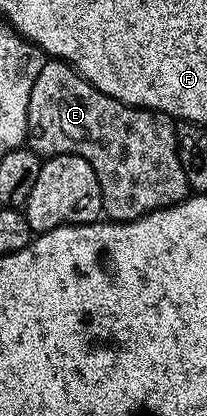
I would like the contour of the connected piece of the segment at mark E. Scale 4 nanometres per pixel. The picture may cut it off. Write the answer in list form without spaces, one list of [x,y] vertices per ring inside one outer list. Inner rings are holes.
[[[49,60],[42,65],[31,88],[27,128],[28,149],[42,156],[78,154],[91,164],[91,168],[95,168],[95,176],[101,185],[101,209],[106,219],[130,222],[190,197],[191,187],[187,180],[187,172],[177,151],[178,127],[174,119],[168,114],[159,114],[156,110],[128,106],[99,92],[99,88],[92,86],[67,62]]]

